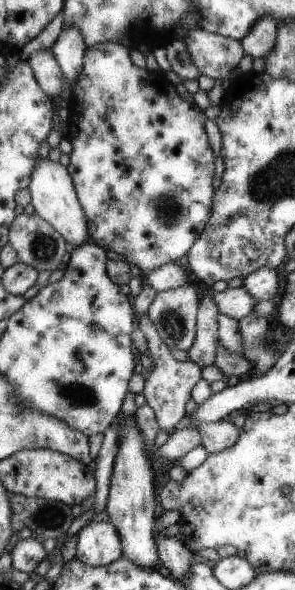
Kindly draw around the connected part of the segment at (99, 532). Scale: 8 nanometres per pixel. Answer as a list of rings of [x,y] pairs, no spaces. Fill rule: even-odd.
[[[91,521],[78,532],[76,558],[83,564],[107,566],[122,557],[121,534],[110,521]]]

